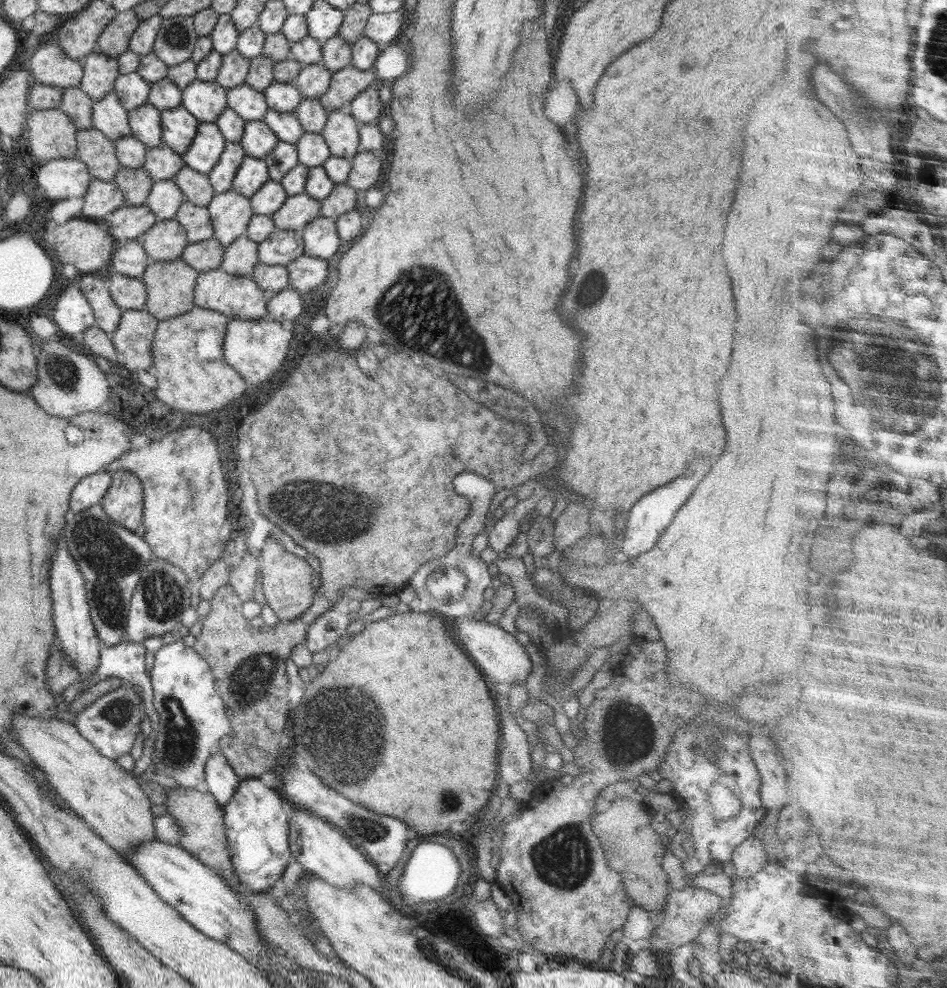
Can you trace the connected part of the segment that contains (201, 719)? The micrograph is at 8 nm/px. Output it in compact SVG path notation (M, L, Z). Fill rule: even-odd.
M167 639L155 658L149 674L154 689L153 705L160 721L149 771L165 783L174 782L184 788L206 792L205 763L210 756L220 753L220 740L231 733L223 698L216 691L207 661L184 642Z

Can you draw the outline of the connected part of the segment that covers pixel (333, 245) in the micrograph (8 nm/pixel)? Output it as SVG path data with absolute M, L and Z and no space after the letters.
M319 215L303 229L304 254L329 259L336 254L341 238L335 219Z

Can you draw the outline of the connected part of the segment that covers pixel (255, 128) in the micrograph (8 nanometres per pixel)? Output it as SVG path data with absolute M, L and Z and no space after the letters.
M252 120L246 121L239 142L246 157L265 159L279 141L263 120Z

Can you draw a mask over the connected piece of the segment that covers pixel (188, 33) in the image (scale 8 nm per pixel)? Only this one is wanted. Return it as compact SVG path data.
M175 16L162 19L153 52L169 67L191 58L199 34L195 31L192 16Z

